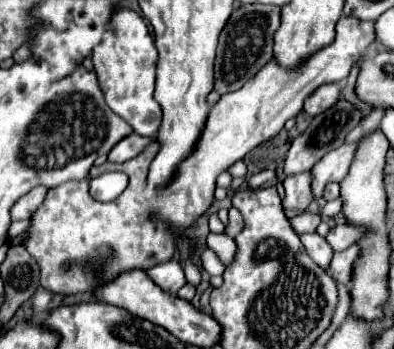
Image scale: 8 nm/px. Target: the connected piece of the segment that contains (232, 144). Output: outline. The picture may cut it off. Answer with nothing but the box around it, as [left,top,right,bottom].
[23,17,373,295]

